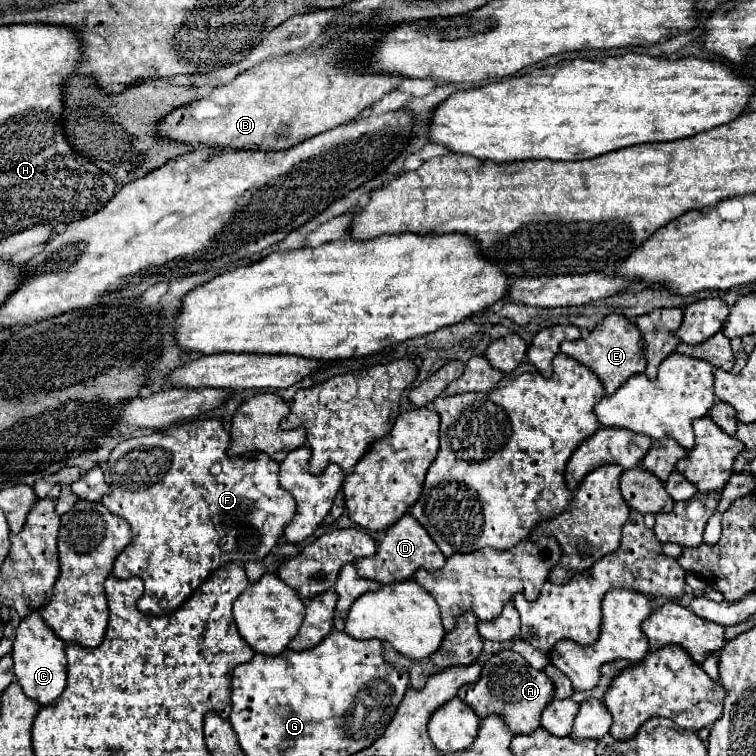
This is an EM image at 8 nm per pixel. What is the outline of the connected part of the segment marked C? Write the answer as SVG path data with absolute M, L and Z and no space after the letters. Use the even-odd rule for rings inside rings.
M31 611L29 617L25 617L17 627L17 637L13 643L13 673L17 677L17 683L21 685L23 693L37 701L39 705L53 703L65 689L67 679L67 661L65 661L65 643L59 641L57 635L53 635L51 629L43 623L37 611Z

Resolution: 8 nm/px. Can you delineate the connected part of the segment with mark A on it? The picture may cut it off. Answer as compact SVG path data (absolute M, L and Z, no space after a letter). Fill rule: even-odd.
M501 649L495 655L483 657L479 681L463 685L457 697L467 703L479 719L499 715L513 735L529 735L541 725L541 713L553 701L553 683L543 671L533 669L519 653Z

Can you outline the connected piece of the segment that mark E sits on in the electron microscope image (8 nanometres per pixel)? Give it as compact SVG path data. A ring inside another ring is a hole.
M607 315L591 333L587 339L577 339L577 341L563 341L561 353L577 359L579 363L587 365L591 371L595 371L605 387L605 393L611 395L615 393L623 381L627 381L635 373L645 371L645 353L643 353L643 337L641 331L623 315Z

